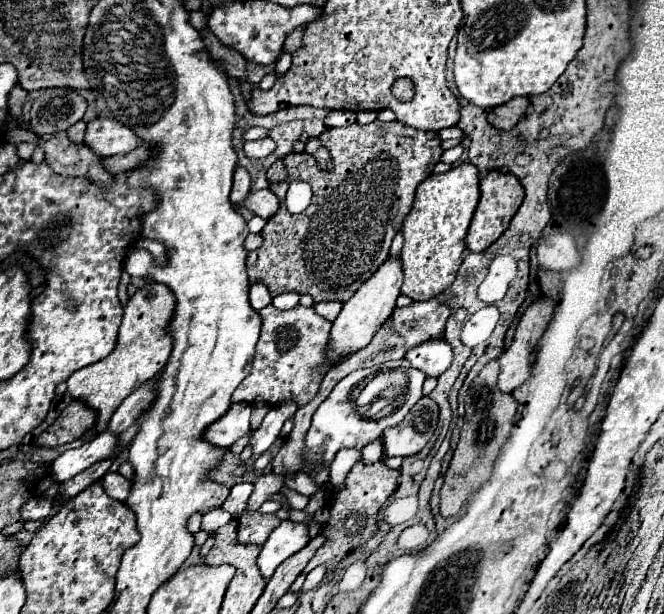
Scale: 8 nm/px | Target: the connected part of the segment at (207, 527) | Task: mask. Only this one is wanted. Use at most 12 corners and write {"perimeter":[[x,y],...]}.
{"perimeter":[[222,508],[208,510],[202,516],[202,530],[226,526],[232,516]]}

